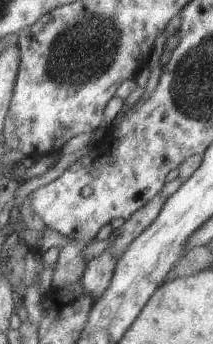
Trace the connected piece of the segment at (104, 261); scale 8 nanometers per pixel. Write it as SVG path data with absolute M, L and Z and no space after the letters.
M102 252L86 263L80 282L82 290L93 302L102 296L103 290L109 285L115 262L108 253Z

